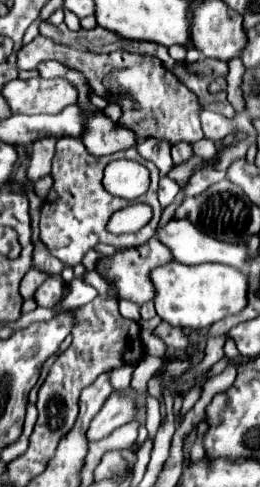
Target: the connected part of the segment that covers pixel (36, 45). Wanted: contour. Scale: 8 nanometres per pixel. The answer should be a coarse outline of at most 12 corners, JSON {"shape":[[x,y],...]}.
{"shape":[[37,35],[19,69],[55,59],[123,107],[137,139],[195,143],[199,101],[157,57],[95,55]]}

